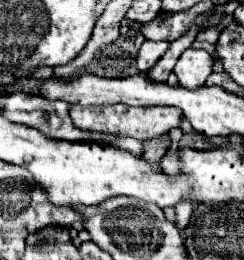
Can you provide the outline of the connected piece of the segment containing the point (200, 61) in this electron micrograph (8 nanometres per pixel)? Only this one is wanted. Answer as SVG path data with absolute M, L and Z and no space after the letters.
M187 49L173 71L177 75L179 85L187 89L199 87L213 73L213 57L201 49Z

